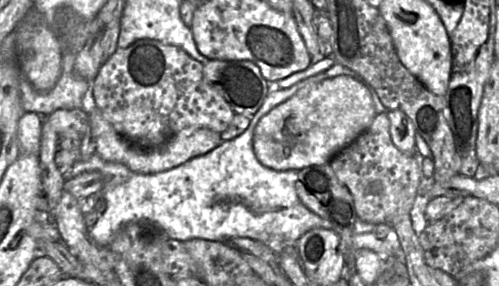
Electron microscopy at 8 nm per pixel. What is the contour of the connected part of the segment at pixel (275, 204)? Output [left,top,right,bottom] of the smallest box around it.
[65,110,340,254]

